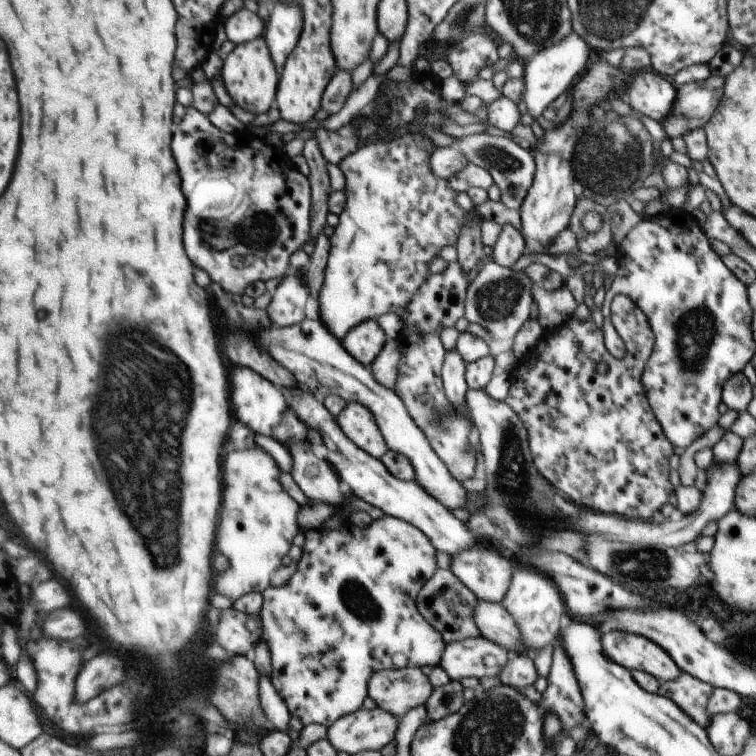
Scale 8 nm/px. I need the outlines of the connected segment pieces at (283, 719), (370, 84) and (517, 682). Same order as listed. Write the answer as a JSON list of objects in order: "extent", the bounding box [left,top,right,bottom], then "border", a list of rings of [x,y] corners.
[{"extent":[259,674,299,742],"border":[[[263,674],[259,676],[260,706],[270,724],[270,728],[285,732],[287,736],[289,736],[291,742],[297,740],[299,733],[289,730],[286,723],[289,718],[287,707],[285,707],[281,698],[277,696],[269,677],[266,677]]]},{"extent":[321,74,383,130],"border":[[[371,74],[367,80],[363,81],[356,89],[351,88],[345,104],[335,114],[329,115],[325,120],[321,121],[322,128],[326,130],[337,130],[345,124],[350,124],[353,116],[360,113],[360,109],[367,104],[371,104],[375,100],[377,88],[381,84],[383,78]]]},{"extent":[496,654,538,691],"border":[[[528,654],[509,656],[508,664],[496,677],[499,679],[500,684],[515,688],[518,691],[523,691],[527,686],[532,686],[538,678],[531,657]]]}]

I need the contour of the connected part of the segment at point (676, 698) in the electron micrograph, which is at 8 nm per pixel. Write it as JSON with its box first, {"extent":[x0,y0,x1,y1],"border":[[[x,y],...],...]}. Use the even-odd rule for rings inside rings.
{"extent":[656,672,715,728],"border":[[[681,672],[680,677],[673,681],[659,682],[656,694],[671,699],[697,726],[706,728],[712,720],[712,715],[708,712],[708,702],[714,691],[715,688],[708,683]]]}

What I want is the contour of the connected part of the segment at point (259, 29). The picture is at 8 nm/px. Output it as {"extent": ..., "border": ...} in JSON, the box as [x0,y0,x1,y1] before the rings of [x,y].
{"extent":[224,9,267,46],"border":[[[241,9],[224,20],[225,36],[235,46],[264,37],[267,23],[251,10]]]}

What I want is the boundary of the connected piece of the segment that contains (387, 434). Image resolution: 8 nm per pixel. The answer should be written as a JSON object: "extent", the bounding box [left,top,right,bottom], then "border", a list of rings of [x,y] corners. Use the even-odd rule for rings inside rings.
{"extent":[259,319,467,510],"border":[[[304,319],[289,327],[271,325],[269,330],[261,330],[259,342],[261,346],[265,346],[269,355],[292,375],[296,380],[296,387],[313,394],[313,398],[322,402],[323,398],[335,395],[345,403],[357,402],[367,407],[375,416],[380,434],[387,441],[388,450],[409,460],[417,486],[449,510],[464,508],[467,502],[465,490],[459,486],[457,479],[453,480],[454,476],[448,466],[429,447],[424,432],[413,423],[403,400],[376,380],[368,366],[363,366],[353,359],[319,320]]]}

